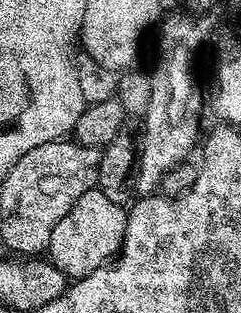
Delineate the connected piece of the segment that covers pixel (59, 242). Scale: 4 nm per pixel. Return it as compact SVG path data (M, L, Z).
M93 188L79 199L55 223L55 231L51 231L47 259L60 273L69 279L80 279L91 275L96 269L103 269L120 254L121 244L125 238L126 210L122 206L111 203L103 191Z

